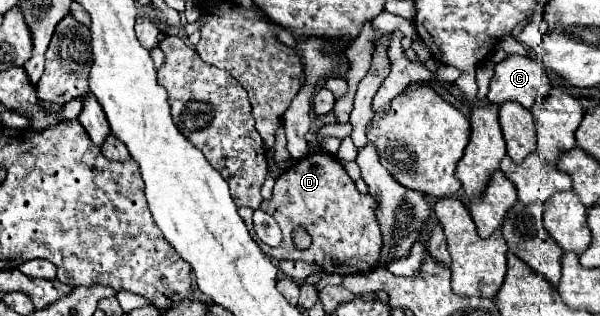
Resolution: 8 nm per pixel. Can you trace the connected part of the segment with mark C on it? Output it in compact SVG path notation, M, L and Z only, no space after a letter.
M513 54L495 64L487 100L493 104L515 100L523 108L531 110L533 102L543 98L549 90L549 76L541 61Z

